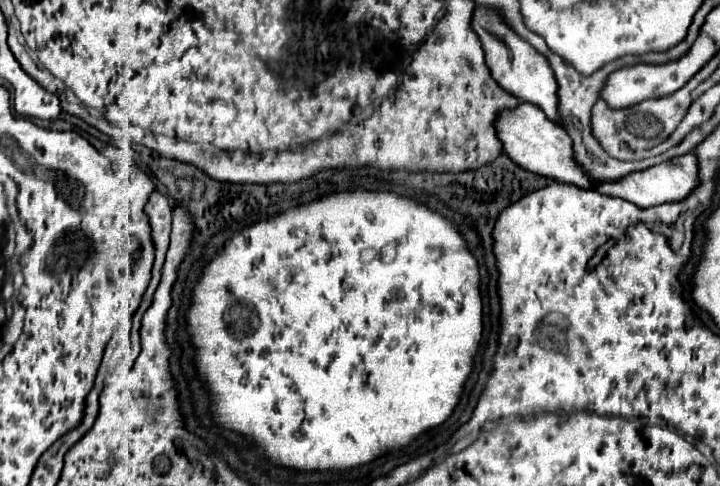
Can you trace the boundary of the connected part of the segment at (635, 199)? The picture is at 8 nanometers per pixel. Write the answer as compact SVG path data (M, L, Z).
M690 152L684 156L676 156L668 162L662 162L658 166L652 166L648 170L628 174L616 182L596 182L594 190L604 196L610 196L610 198L628 200L628 202L636 204L638 208L652 208L652 206L658 206L664 202L674 202L674 200L686 198L690 194L692 186L696 186L696 156Z

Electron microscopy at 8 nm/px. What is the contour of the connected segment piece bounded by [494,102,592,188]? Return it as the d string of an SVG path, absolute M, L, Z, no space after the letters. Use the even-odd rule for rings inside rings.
M522 102L516 108L500 110L494 122L494 128L496 128L498 140L504 146L504 152L518 166L524 166L524 170L536 172L540 176L548 176L552 180L560 180L566 184L576 184L578 188L592 188L590 178L572 160L572 140L568 138L566 130L558 126L558 122L548 120L548 116L538 106Z

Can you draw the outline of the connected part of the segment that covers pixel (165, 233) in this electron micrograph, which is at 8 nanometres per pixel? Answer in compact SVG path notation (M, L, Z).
M152 192L150 194L144 212L148 216L148 220L150 220L150 234L152 234L152 242L154 242L154 248L156 248L156 260L154 260L152 282L150 282L150 288L146 292L144 304L140 304L138 314L134 316L136 326L138 326L140 316L150 306L150 294L154 294L154 290L156 290L156 286L160 282L160 270L162 270L162 264L164 264L164 258L166 258L166 250L168 250L168 244L170 244L170 222L172 222L170 204L160 192Z

